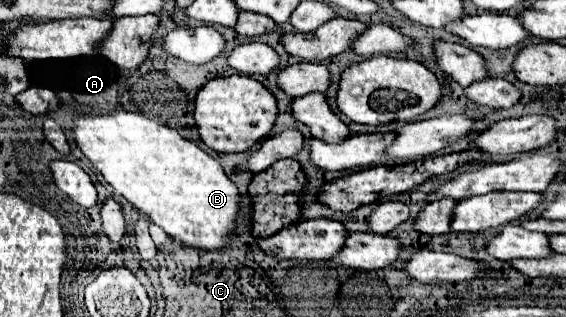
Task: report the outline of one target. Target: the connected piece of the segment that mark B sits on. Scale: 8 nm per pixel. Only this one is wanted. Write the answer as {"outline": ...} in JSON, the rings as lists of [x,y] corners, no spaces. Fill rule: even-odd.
{"outline":[[[114,110],[90,118],[76,118],[72,132],[76,146],[96,166],[104,180],[134,208],[150,216],[152,222],[158,224],[174,240],[202,250],[222,250],[222,246],[232,238],[230,232],[236,222],[236,212],[240,210],[238,188],[232,180],[228,180],[218,160],[208,156],[194,142],[182,138],[178,130],[136,112]]]}

